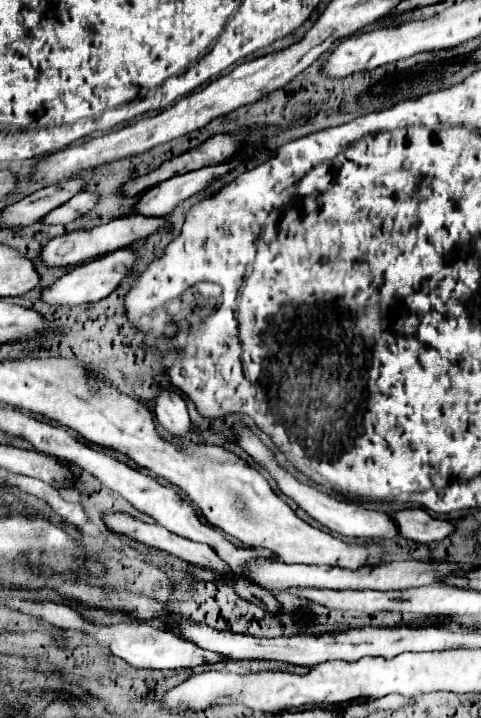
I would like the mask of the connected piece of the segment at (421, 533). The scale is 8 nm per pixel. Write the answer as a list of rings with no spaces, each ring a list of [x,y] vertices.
[[[400,509],[390,513],[390,519],[396,523],[402,537],[418,543],[442,541],[454,531],[452,523],[432,519],[424,509]]]

